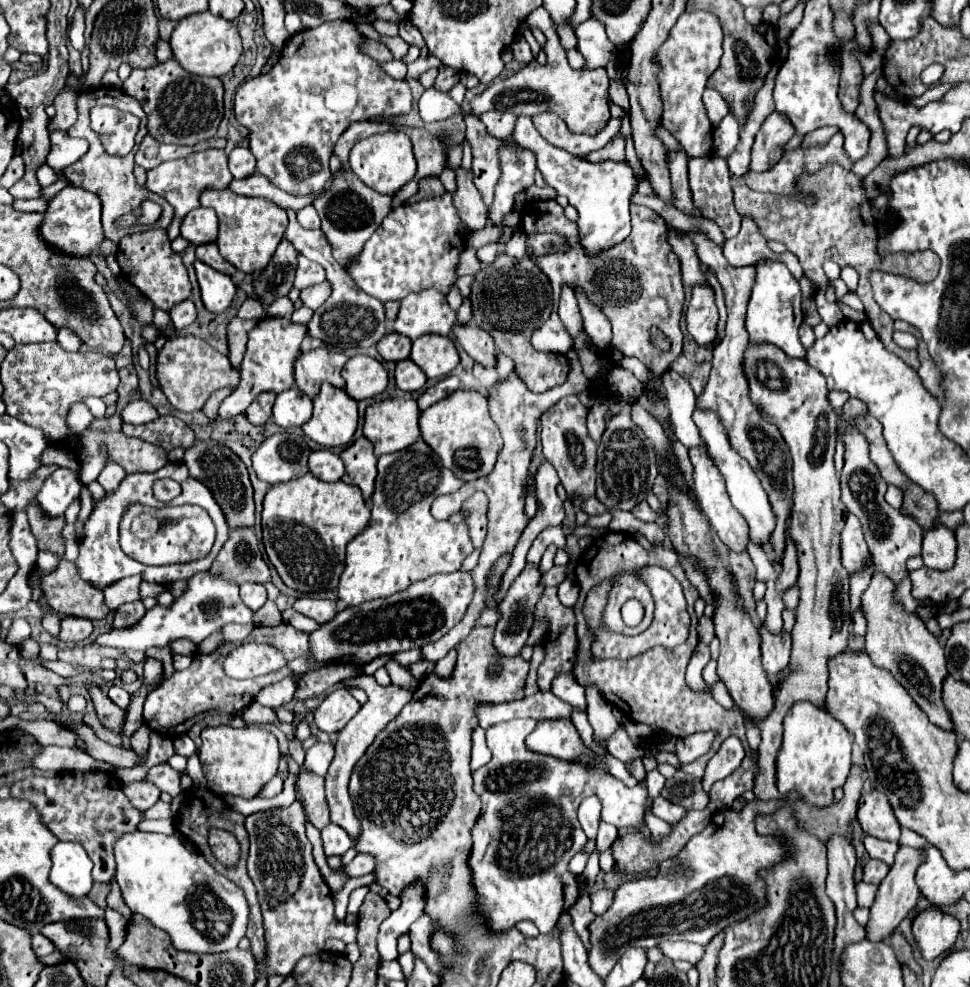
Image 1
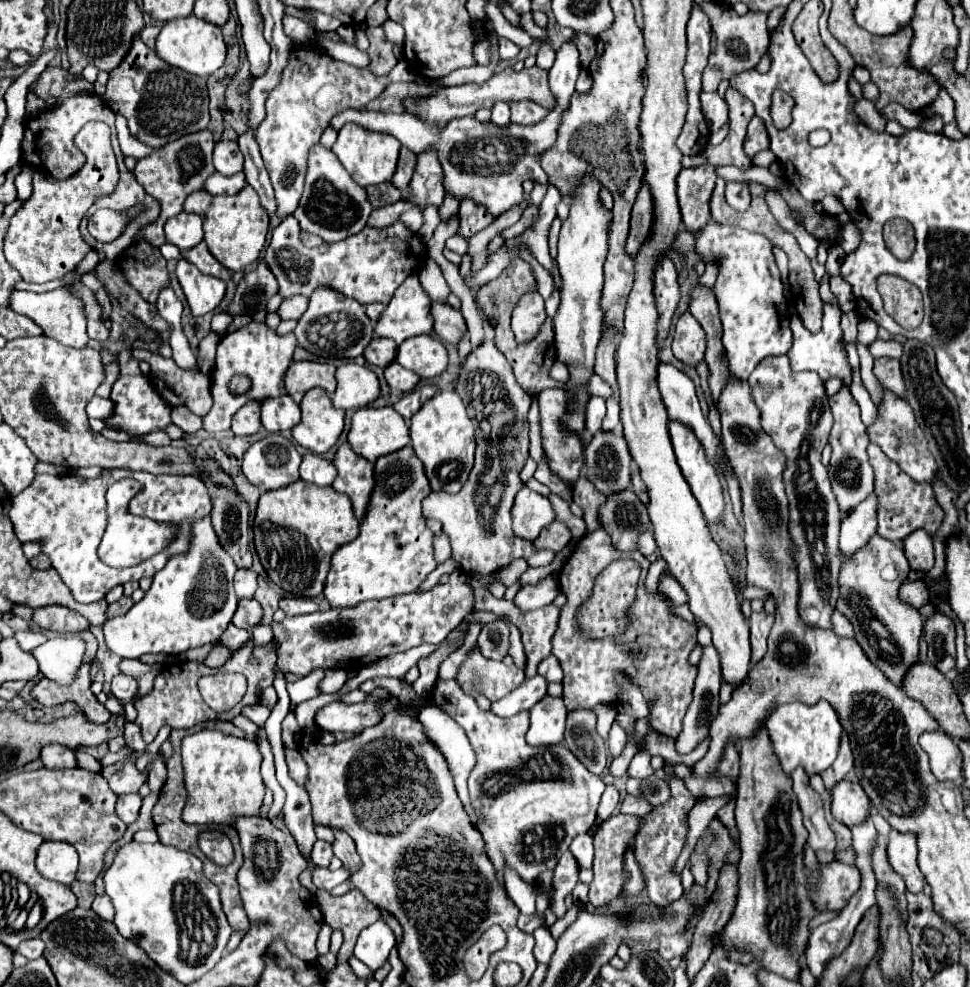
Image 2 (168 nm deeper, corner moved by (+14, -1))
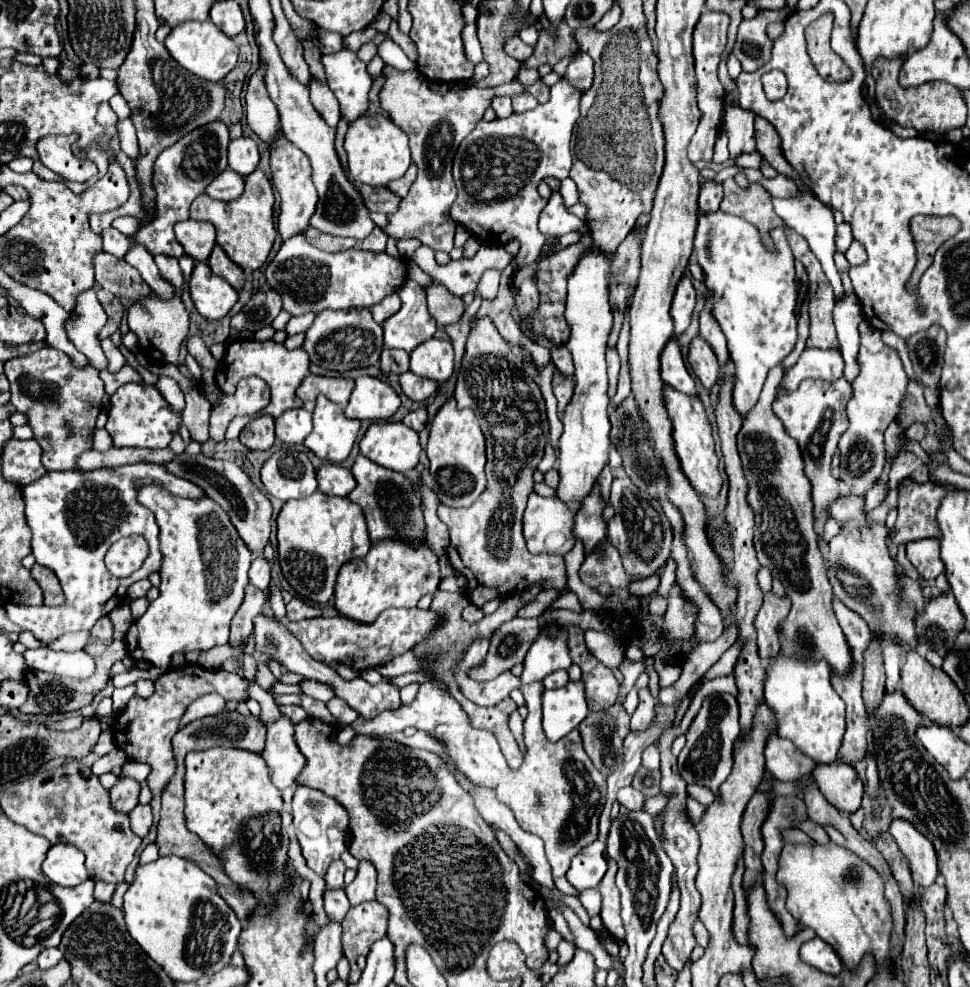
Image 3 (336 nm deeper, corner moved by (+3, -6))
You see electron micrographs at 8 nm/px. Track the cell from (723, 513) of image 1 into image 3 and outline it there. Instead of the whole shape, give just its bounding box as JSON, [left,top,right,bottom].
[663,386,721,496]

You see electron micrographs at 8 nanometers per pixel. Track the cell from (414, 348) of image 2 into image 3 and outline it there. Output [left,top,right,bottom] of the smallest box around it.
[411,338,453,382]

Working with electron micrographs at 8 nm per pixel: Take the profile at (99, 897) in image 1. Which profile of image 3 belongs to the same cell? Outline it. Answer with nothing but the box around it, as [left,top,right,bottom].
[95,882,115,902]

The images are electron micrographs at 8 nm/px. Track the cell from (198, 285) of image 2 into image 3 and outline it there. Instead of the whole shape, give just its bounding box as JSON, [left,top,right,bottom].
[189,262,237,320]

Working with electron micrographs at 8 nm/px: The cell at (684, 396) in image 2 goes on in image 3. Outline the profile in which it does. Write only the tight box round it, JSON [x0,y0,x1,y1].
[659,336,695,394]

